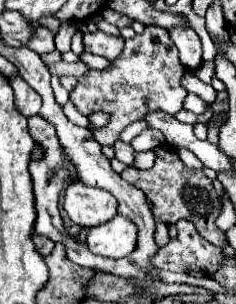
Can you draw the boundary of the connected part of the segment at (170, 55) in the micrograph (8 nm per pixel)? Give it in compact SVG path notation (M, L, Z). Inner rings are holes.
M146 26L142 36L134 36L126 40L126 46L106 70L94 70L88 76L80 78L78 86L70 92L70 100L78 106L82 114L92 112L110 112L110 122L100 128L94 138L104 144L114 144L120 136L120 132L140 120L150 110L164 110L168 114L176 114L182 110L182 102L186 98L186 90L180 86L180 78L184 74L184 66L178 60L178 50L170 42L168 30L160 26Z

